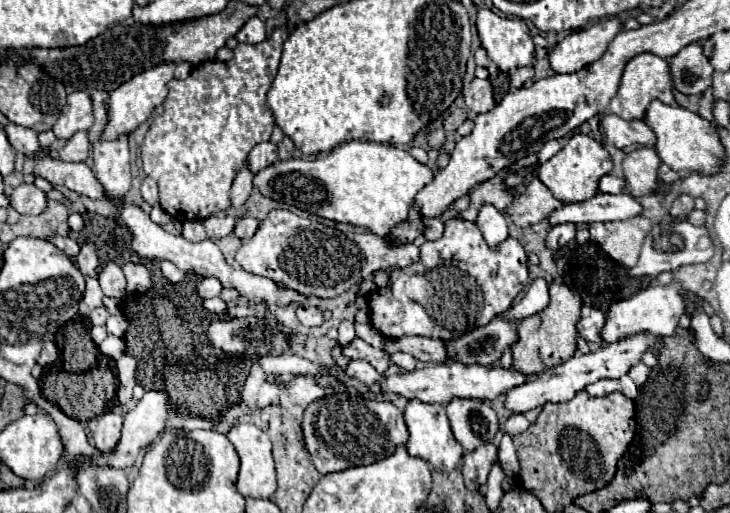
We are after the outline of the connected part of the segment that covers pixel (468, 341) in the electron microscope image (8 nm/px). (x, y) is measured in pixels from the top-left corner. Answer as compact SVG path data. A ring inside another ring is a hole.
M496 316L490 324L480 326L456 340L448 340L450 360L460 360L464 364L496 366L504 348L516 342L514 322L506 322Z

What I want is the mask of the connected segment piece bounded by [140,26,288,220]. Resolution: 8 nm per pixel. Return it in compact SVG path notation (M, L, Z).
M276 28L270 40L258 44L239 43L234 58L228 62L208 60L192 68L186 80L172 80L168 98L164 100L164 112L150 124L142 142L144 172L156 178L160 188L160 206L176 220L206 220L214 212L228 210L232 182L242 168L248 152L270 138L274 128L272 110L266 106L266 94L276 78L276 70L282 56L282 44L288 36L288 28Z

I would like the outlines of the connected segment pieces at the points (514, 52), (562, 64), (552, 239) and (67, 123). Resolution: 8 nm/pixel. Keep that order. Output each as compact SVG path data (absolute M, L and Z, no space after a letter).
M480 8L476 28L482 48L502 72L534 64L534 42L522 18L504 18Z
M618 18L600 20L592 28L584 28L568 34L550 52L550 66L556 74L572 74L580 68L596 62L612 42L612 38L622 30Z
M560 224L560 226L554 226L548 236L546 236L546 248L556 252L560 248L564 248L568 242L572 242L576 236L576 228L574 224Z
M72 92L68 96L66 106L60 112L60 118L56 120L52 132L60 140L70 140L74 132L88 130L94 124L92 116L92 100L86 92Z

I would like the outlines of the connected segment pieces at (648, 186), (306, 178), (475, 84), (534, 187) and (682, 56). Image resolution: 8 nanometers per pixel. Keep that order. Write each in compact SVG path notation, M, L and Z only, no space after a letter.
M640 148L626 154L622 162L622 170L632 196L644 196L654 192L658 182L658 174L656 174L658 166L660 166L660 158L654 152L654 148Z
M350 140L314 160L290 158L270 164L254 176L254 188L276 202L334 222L364 226L378 236L386 236L388 228L396 228L396 224L408 220L410 202L432 178L432 170L402 148Z
M474 78L472 84L470 84L470 90L464 94L466 98L466 106L476 112L476 114L482 114L482 112L488 112L496 106L494 102L494 96L492 96L492 84L490 80L480 80L480 78Z
M534 178L530 182L530 186L526 188L526 192L522 196L518 196L516 200L512 200L508 214L516 226L532 226L532 224L548 218L548 214L554 208L558 208L560 204L562 202L556 200L552 196L552 192L538 178Z
M688 44L676 56L672 56L670 72L674 88L682 94L698 96L712 86L714 68L698 44Z

